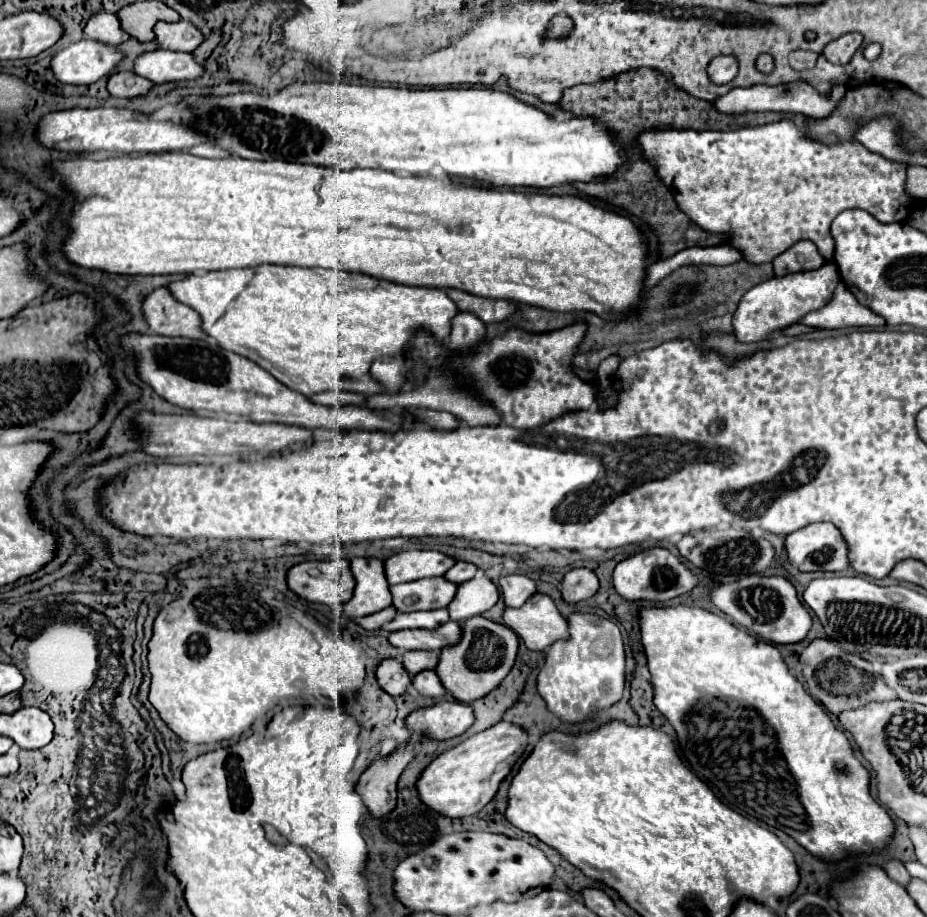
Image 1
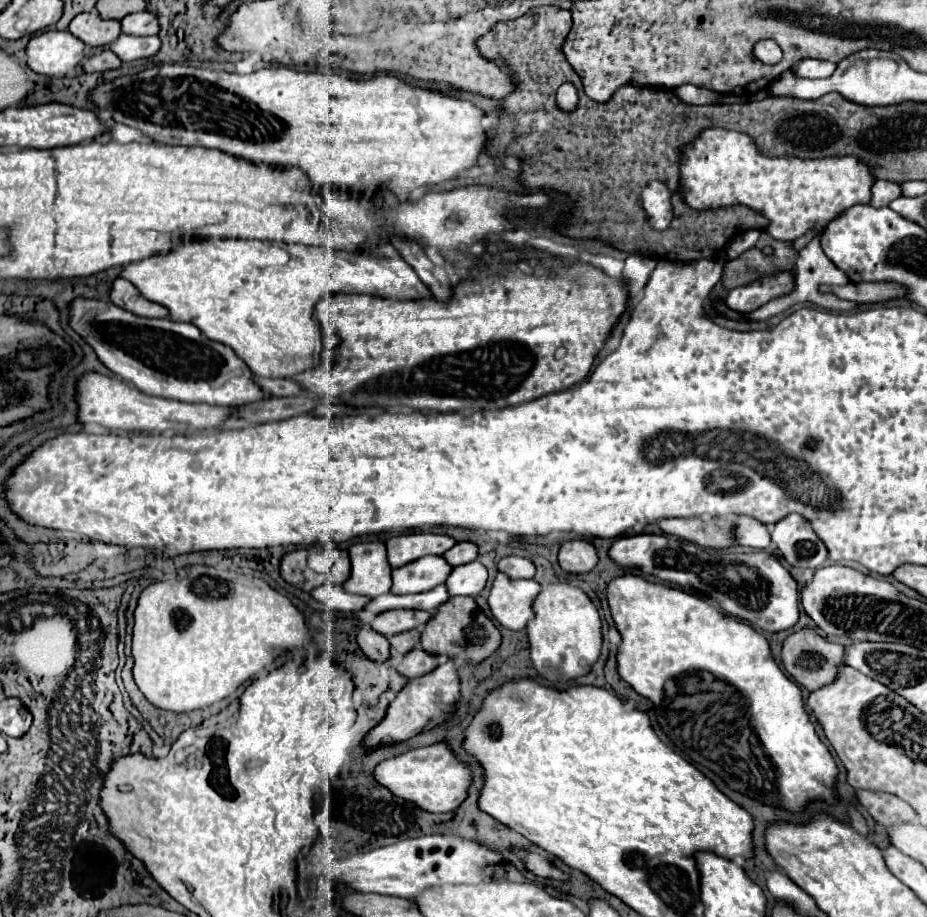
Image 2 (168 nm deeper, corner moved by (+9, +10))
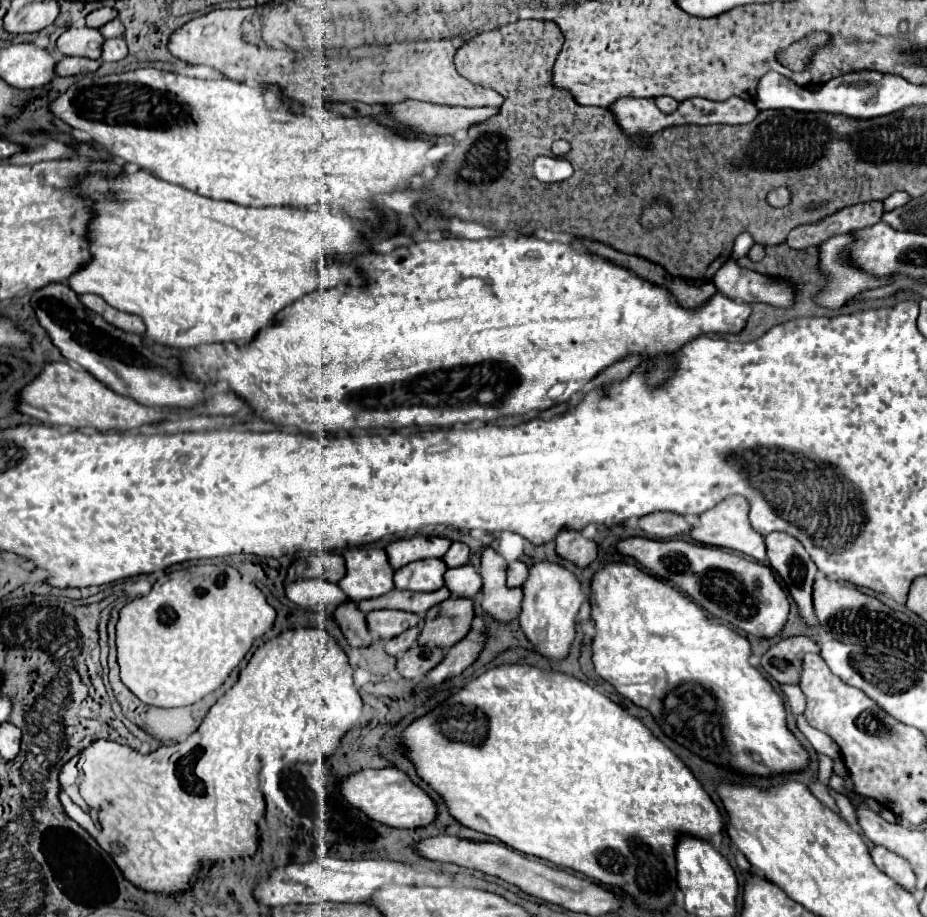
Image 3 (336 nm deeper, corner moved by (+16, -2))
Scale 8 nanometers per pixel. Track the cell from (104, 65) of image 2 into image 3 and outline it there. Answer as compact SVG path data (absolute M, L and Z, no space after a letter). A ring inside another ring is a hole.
M64 56L56 64L56 74L58 76L74 76L74 74L84 74L84 72L94 72L96 68L98 68L96 60L78 58L78 56Z

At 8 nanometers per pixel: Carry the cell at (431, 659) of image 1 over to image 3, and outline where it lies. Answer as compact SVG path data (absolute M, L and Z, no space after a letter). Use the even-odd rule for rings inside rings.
M414 626L414 628L408 628L408 632L402 632L400 636L394 636L386 642L386 652L394 658L400 658L406 650L410 650L416 640L418 640L418 634L420 634L420 628Z

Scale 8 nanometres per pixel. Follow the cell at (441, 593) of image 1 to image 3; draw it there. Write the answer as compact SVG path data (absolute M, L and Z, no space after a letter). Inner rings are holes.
M418 560L416 564L408 564L398 568L394 574L394 586L400 590L414 592L432 592L444 586L444 572L448 566L444 560Z

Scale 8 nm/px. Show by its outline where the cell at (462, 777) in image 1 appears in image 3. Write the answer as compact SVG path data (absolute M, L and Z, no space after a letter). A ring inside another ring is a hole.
M396 768L382 770L360 770L346 776L340 784L340 796L348 800L354 808L360 808L370 820L380 824L388 824L392 828L420 828L436 818L436 804L428 798L428 794L418 788L404 772Z

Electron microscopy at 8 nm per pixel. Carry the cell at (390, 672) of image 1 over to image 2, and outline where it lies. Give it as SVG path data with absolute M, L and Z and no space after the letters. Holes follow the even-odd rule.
M361 628L357 632L357 644L363 650L363 654L371 660L371 662L385 662L389 660L389 642L385 636L377 634L371 628Z

